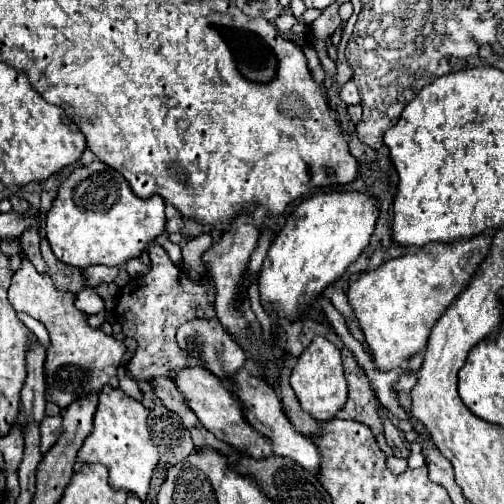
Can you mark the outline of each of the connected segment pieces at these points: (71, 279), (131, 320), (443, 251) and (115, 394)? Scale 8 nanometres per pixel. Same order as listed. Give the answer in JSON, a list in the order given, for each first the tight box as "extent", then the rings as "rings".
[{"extent":[41,236,85,292],"rings":[[[43,236],[43,240],[41,240],[41,256],[43,256],[43,260],[45,260],[47,268],[49,268],[49,274],[53,276],[55,288],[69,290],[69,292],[81,292],[81,290],[85,288],[83,270],[59,262],[59,260],[53,256],[53,252],[51,252],[45,236]]]},{"extent":[115,244,215,382],"rings":[[[159,244],[149,246],[149,258],[151,258],[151,270],[139,278],[129,280],[123,286],[123,296],[119,292],[115,316],[123,326],[123,334],[135,338],[139,344],[135,356],[127,364],[129,376],[143,382],[151,382],[157,376],[163,376],[175,382],[177,372],[183,368],[193,368],[193,366],[205,368],[203,360],[189,356],[177,346],[175,332],[183,322],[195,318],[215,320],[215,306],[213,306],[215,282],[209,276],[201,280],[189,278],[185,270],[181,270],[169,260],[165,248]]]},{"extent":[347,234,491,372],"rings":[[[479,234],[451,246],[427,244],[415,254],[383,262],[377,270],[361,274],[349,284],[347,298],[373,352],[375,368],[381,372],[401,368],[405,362],[423,352],[427,346],[429,328],[445,310],[445,304],[461,292],[465,280],[477,268],[477,260],[489,250],[491,236]]]},{"extent":[77,386,159,500],"rings":[[[105,386],[99,396],[93,430],[85,438],[85,442],[77,454],[77,460],[81,464],[99,462],[99,464],[107,466],[111,486],[115,490],[127,490],[131,494],[137,494],[139,500],[145,500],[145,496],[149,492],[151,474],[159,462],[159,452],[149,438],[147,414],[149,414],[149,410],[141,402],[123,394],[119,388]]]}]

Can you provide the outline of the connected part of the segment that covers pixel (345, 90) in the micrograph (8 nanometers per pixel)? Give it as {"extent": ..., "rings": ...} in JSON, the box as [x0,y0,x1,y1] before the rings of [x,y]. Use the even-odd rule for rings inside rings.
{"extent":[341,80,361,106],"rings":[[[349,80],[349,82],[341,88],[341,100],[343,100],[347,106],[361,104],[361,96],[359,96],[359,90],[357,90],[357,86],[355,86],[353,80]]]}

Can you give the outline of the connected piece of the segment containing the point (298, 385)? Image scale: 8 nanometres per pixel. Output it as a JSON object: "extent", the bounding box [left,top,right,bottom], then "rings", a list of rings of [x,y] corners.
{"extent":[291,336,347,422],"rings":[[[315,336],[313,342],[303,350],[303,354],[299,356],[293,372],[291,372],[291,388],[295,390],[295,396],[303,408],[303,412],[307,412],[311,418],[319,420],[319,422],[327,422],[333,420],[335,414],[345,406],[347,400],[347,380],[343,376],[343,366],[341,366],[341,354],[339,348],[325,340],[323,336]]]}

